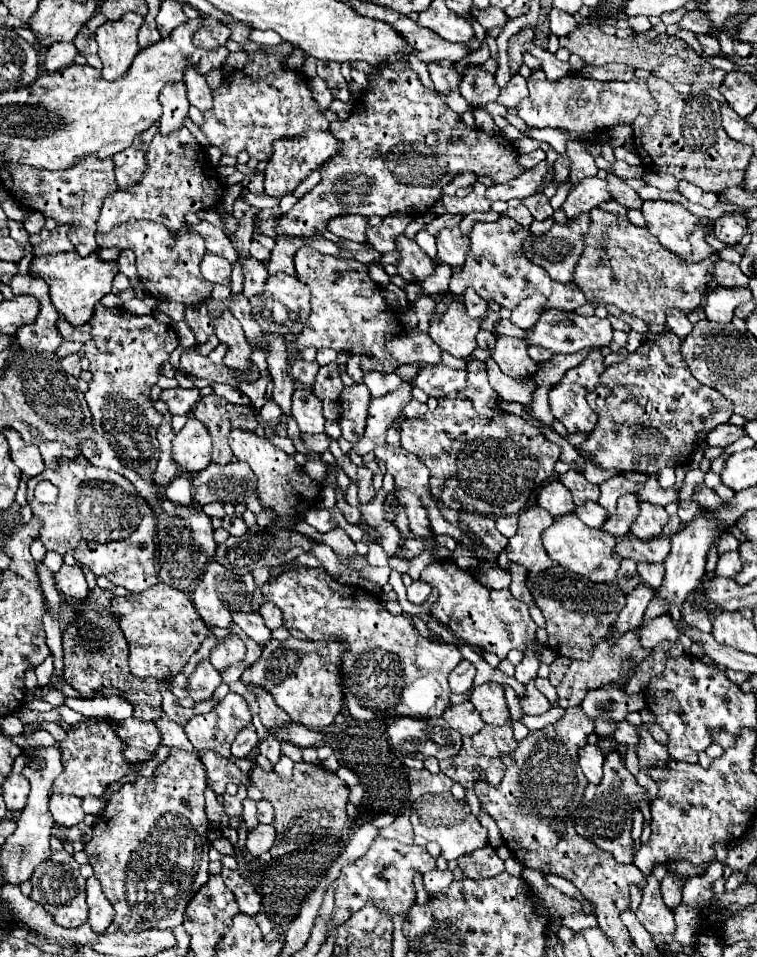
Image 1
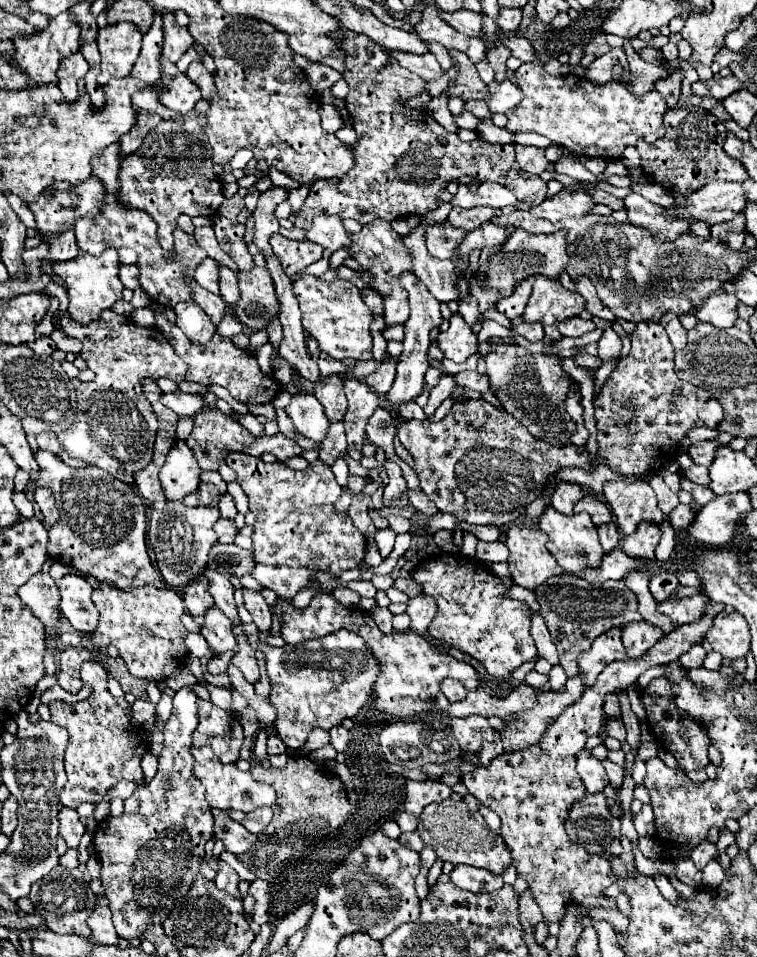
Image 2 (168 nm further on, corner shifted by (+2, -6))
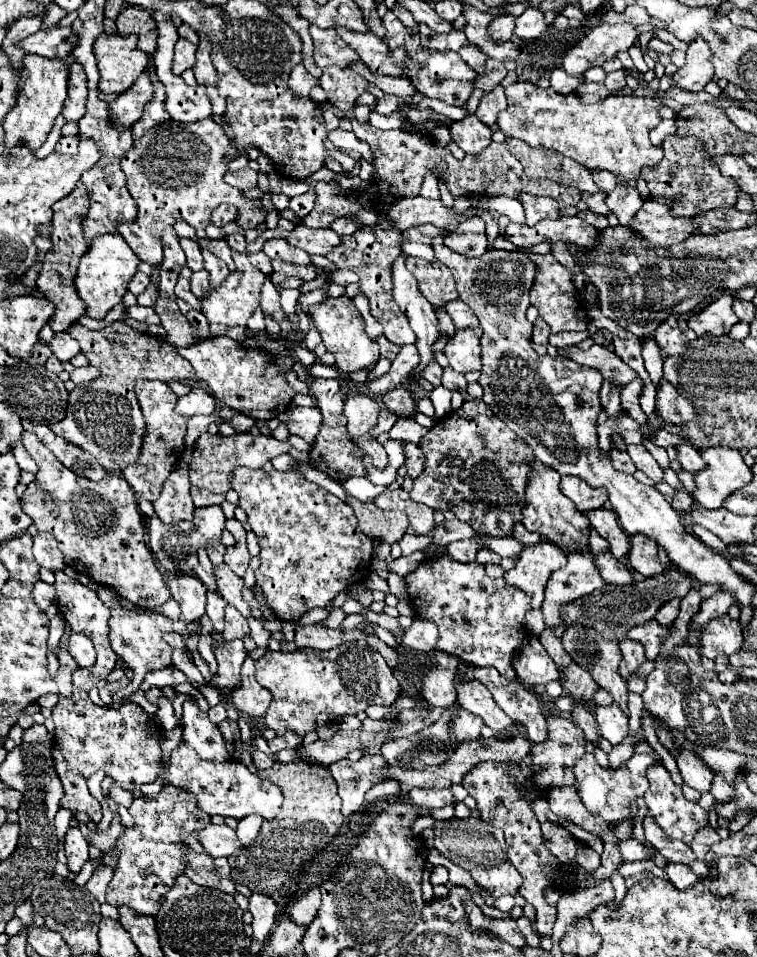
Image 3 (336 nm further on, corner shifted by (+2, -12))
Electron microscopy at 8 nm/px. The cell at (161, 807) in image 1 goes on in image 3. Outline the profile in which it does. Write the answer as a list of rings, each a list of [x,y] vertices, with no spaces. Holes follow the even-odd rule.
[[[163,785],[163,789],[153,797],[133,799],[129,813],[133,815],[135,825],[125,827],[115,841],[119,859],[113,879],[107,885],[107,903],[117,907],[125,905],[139,915],[157,915],[167,891],[175,883],[177,875],[183,875],[187,867],[185,855],[189,845],[185,843],[185,837],[193,835],[197,839],[199,833],[211,823],[211,817],[199,811],[195,795],[173,785]]]

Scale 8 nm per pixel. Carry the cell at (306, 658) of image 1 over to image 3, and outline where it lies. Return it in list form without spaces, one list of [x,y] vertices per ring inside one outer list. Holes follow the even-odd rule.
[[[365,641],[341,643],[329,651],[303,649],[293,653],[267,651],[255,661],[257,681],[273,693],[273,701],[265,713],[265,723],[277,735],[287,731],[303,737],[323,725],[331,725],[337,717],[365,711],[367,705],[391,705],[399,697],[399,681],[385,659]]]

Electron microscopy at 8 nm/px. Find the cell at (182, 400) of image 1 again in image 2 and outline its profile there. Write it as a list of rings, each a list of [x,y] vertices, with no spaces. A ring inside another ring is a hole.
[[[183,391],[163,393],[161,403],[165,407],[169,407],[171,411],[175,411],[179,417],[193,417],[195,413],[199,413],[205,407],[205,401],[201,395],[191,395],[191,393],[183,393]]]

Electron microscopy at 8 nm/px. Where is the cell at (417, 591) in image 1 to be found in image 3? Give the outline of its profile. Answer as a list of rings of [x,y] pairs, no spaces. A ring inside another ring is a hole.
[[[415,617],[413,625],[403,635],[403,643],[415,651],[433,651],[435,641],[437,641],[437,625],[421,617]]]

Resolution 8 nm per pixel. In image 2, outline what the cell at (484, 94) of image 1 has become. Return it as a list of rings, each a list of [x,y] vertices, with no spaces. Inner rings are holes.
[[[449,51],[449,55],[451,55],[453,63],[459,67],[459,71],[457,71],[457,77],[453,81],[453,87],[449,87],[447,93],[449,95],[457,95],[463,101],[469,101],[469,99],[487,99],[489,97],[487,85],[479,79],[477,69],[467,59],[467,55],[459,53],[459,51]]]

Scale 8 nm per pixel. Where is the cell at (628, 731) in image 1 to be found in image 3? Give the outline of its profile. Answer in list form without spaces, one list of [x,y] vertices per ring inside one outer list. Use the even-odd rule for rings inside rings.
[[[617,703],[609,707],[597,707],[595,721],[599,725],[601,737],[605,737],[611,745],[617,745],[627,737],[627,717]]]

